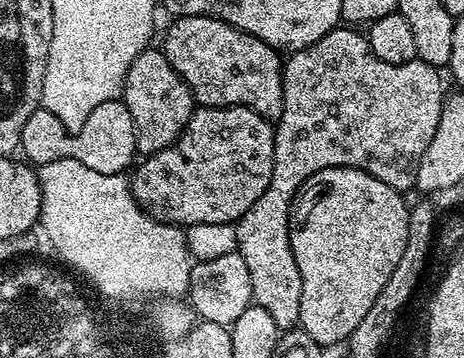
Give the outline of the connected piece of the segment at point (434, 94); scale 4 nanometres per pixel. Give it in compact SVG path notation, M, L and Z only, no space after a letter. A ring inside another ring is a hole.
M336 26L329 34L325 34L325 38L313 42L313 46L292 51L290 55L288 55L291 56L288 60L286 57L285 63L283 64L283 109L281 110L277 123L274 125L275 157L273 158L273 178L269 178L269 186L265 190L265 194L261 194L261 198L257 198L257 202L253 202L253 206L249 206L249 210L245 210L243 217L235 224L236 242L238 244L237 251L249 268L254 303L261 305L261 307L273 317L273 322L277 322L277 326L281 330L290 330L296 327L296 325L299 324L299 315L301 314L301 274L297 270L297 262L293 258L293 250L289 242L289 214L291 213L291 202L295 199L295 194L299 191L299 187L301 187L313 173L319 172L323 168L356 168L362 172L367 172L373 178L377 178L381 182L385 182L391 188L398 188L400 190L406 190L406 188L410 188L410 190L414 189L416 187L416 164L419 159L421 159L423 151L425 151L426 147L433 141L433 136L438 130L438 123L441 121L445 91L443 92L443 80L439 77L442 76L440 69L418 58L405 62L404 64L385 62L373 52L369 46L366 35L364 35L362 31L355 31L359 30L351 26Z

